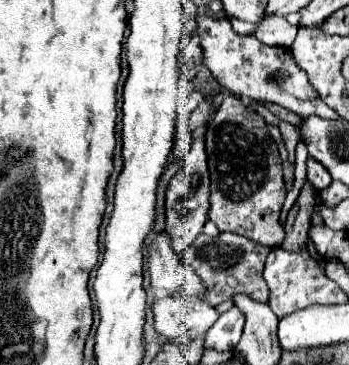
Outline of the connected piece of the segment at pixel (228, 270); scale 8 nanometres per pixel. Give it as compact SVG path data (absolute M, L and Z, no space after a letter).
M221 232L219 236L211 238L205 234L199 234L189 248L181 254L181 262L191 268L207 286L207 302L211 306L221 304L223 300L229 300L237 294L247 294L255 302L267 302L269 288L263 280L263 264L271 248L261 246L257 242L249 242L245 236Z

